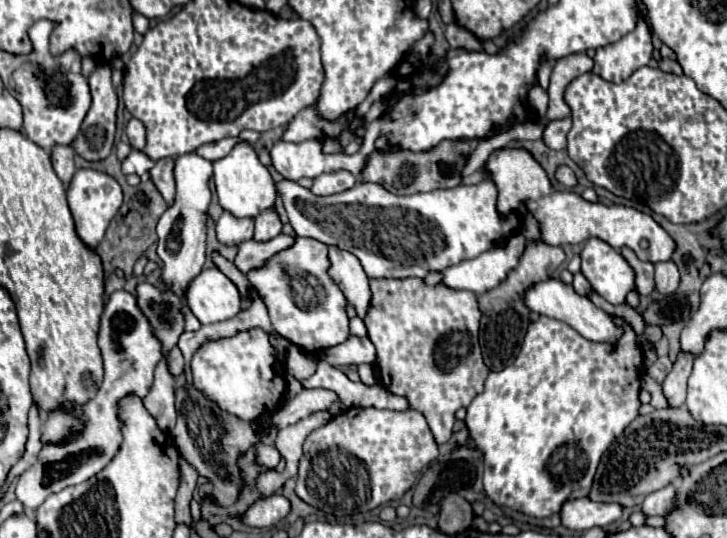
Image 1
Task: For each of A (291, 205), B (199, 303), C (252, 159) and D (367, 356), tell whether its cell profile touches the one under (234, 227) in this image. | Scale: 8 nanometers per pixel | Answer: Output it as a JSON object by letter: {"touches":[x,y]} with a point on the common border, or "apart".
{"A":"apart","B":"apart","C":{"touches":[238,216]},"D":"apart"}

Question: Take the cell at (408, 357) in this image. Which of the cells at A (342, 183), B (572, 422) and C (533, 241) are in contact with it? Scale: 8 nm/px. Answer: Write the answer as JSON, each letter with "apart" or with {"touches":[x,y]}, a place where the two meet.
{"A":"apart","B":{"touches":[479,392]},"C":{"touches":[478,335]}}

